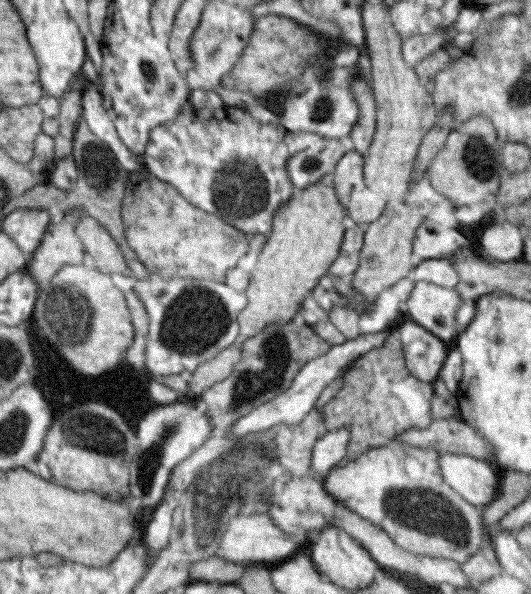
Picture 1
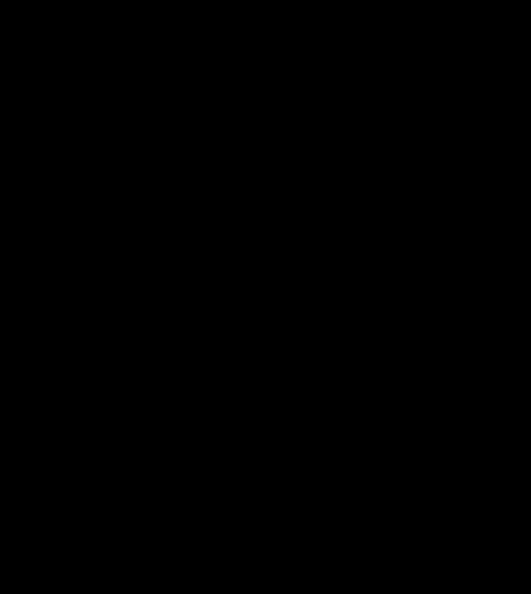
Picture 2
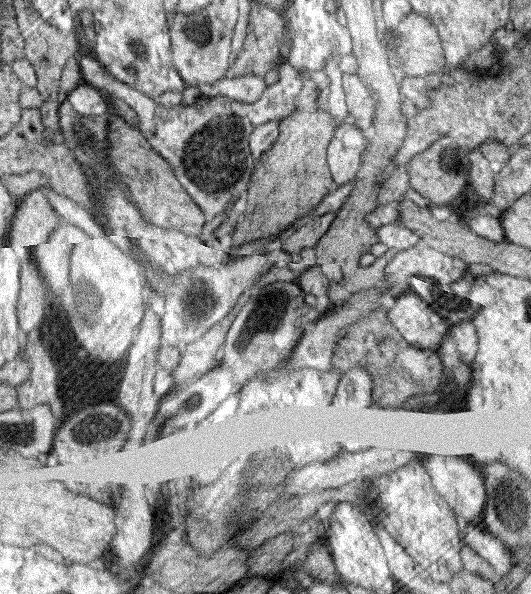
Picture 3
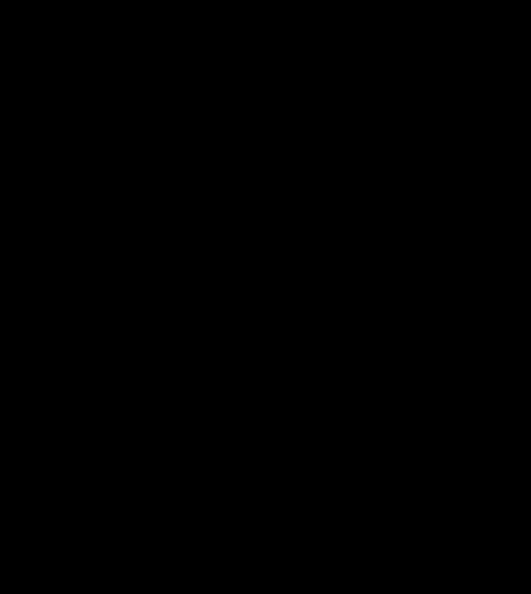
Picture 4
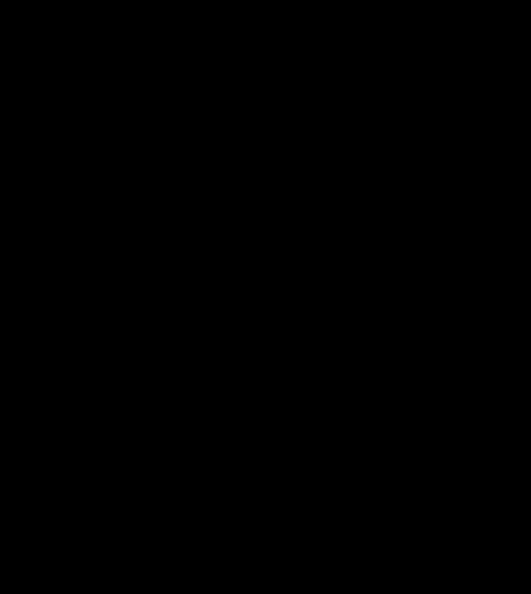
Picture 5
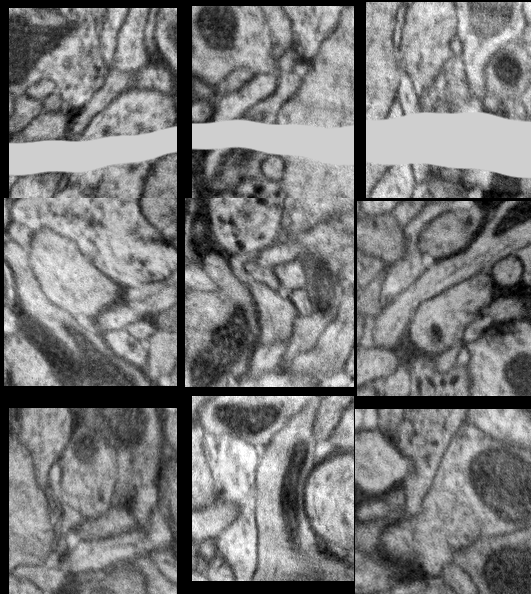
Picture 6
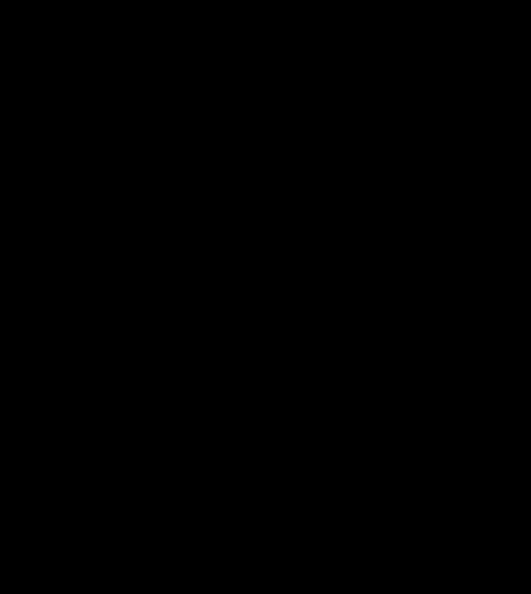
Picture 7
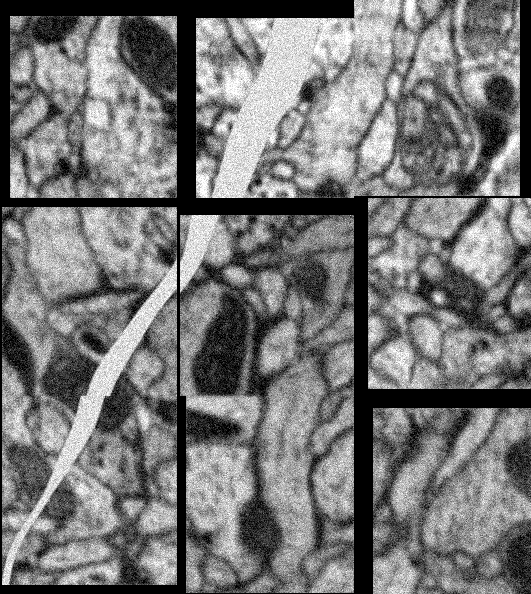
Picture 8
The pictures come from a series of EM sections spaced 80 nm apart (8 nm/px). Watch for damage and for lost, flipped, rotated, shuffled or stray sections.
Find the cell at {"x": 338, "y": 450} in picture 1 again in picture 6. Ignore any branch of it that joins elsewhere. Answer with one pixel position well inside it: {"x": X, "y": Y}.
{"x": 359, "y": 414}

